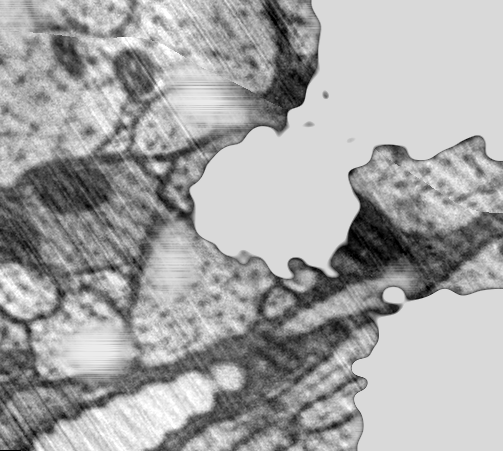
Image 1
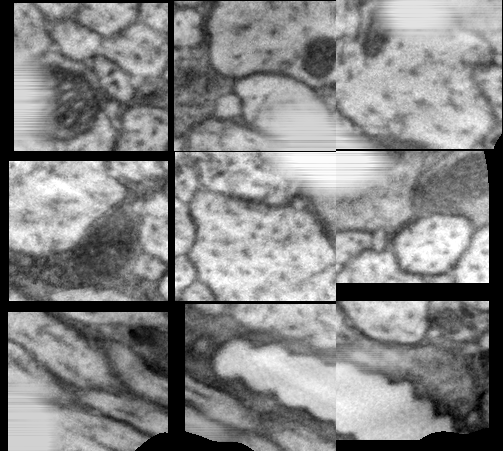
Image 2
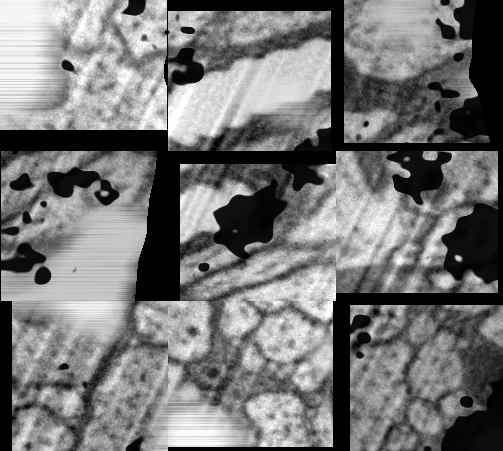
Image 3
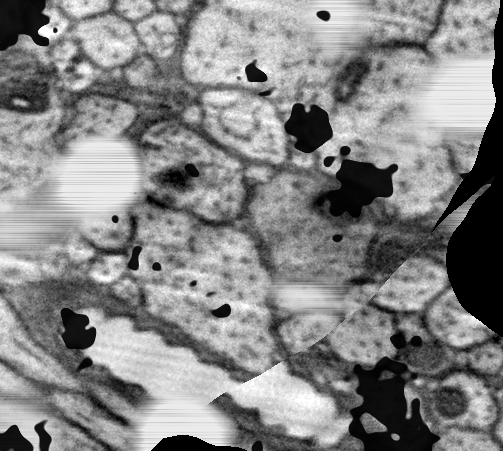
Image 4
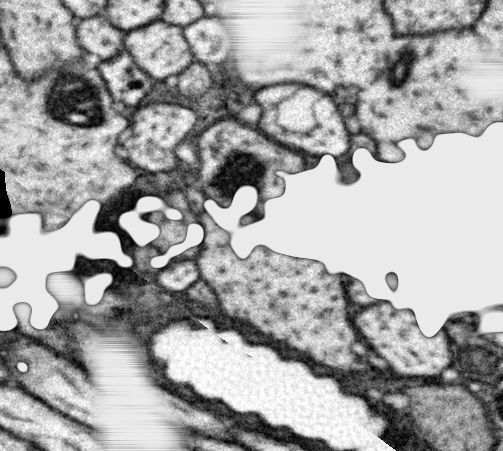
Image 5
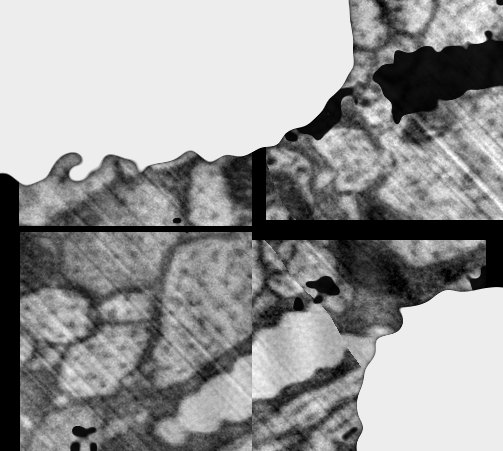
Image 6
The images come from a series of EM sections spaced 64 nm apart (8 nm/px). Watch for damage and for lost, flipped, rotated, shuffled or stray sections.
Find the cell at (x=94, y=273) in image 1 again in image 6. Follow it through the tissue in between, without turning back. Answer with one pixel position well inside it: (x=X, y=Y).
(x=136, y=306)

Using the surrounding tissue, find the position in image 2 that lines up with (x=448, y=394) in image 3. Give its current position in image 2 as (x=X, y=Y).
(x=157, y=259)

